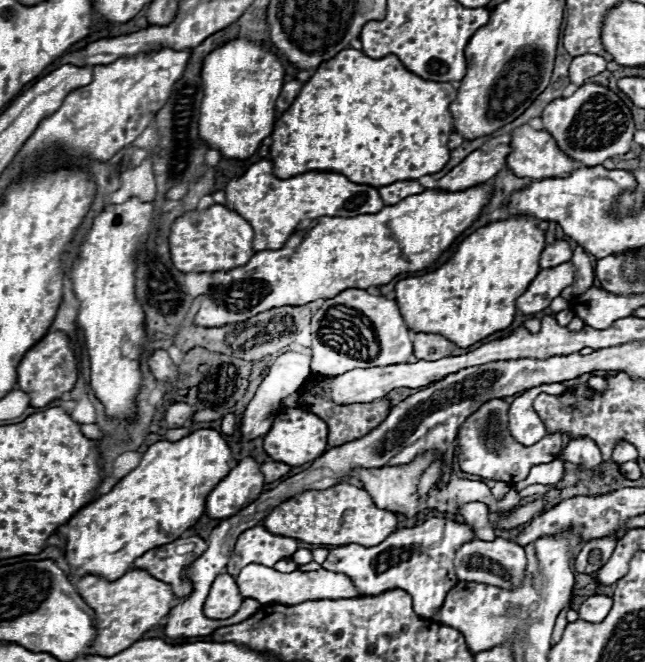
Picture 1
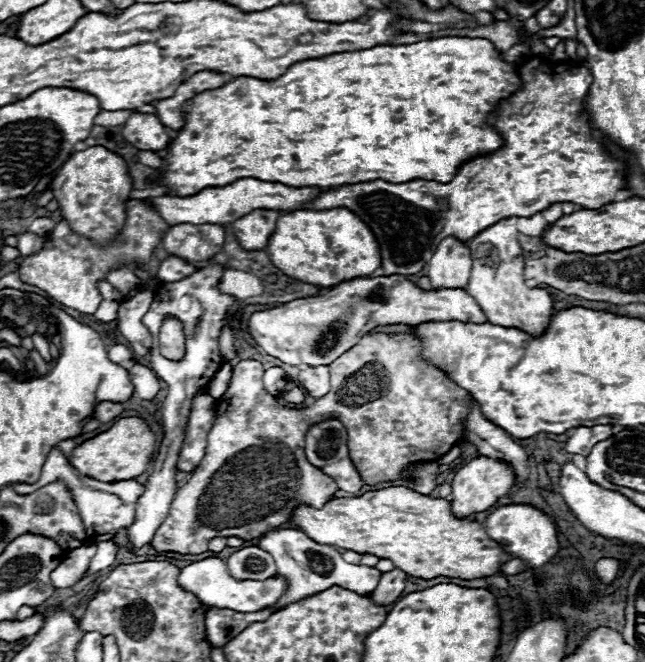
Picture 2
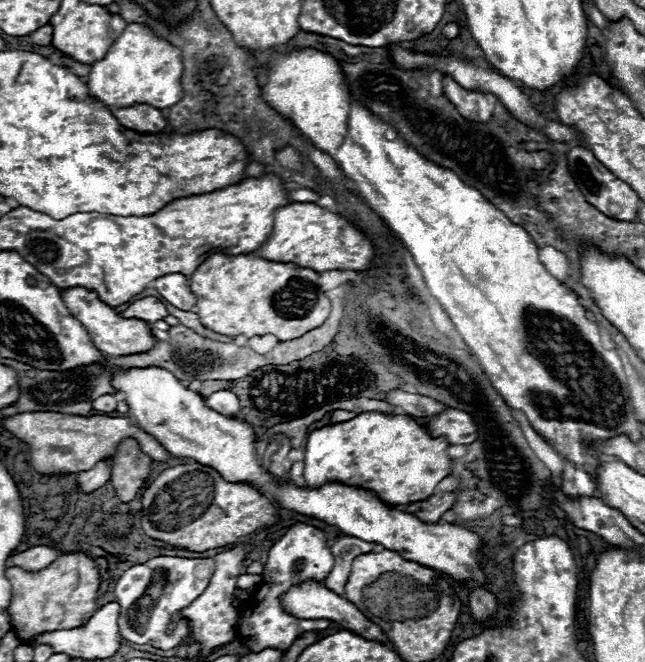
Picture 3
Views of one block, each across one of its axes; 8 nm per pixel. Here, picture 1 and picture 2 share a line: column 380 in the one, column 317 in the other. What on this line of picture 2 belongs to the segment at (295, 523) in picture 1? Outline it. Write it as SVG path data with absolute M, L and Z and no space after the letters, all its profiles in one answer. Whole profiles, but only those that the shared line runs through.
M406 486L366 492L360 498L334 498L322 508L296 508L296 526L320 544L346 548L358 554L388 558L414 578L450 576L474 580L494 576L510 560L504 548L488 538L484 526L472 518L456 518L446 498L430 498Z

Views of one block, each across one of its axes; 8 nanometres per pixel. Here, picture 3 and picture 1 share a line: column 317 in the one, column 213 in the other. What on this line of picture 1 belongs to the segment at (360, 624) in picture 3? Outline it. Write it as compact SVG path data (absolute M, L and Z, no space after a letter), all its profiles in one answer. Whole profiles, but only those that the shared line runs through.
M220 574L212 582L210 594L204 604L204 614L214 620L224 620L224 618L234 616L240 610L242 602L244 602L244 596L240 594L240 590L236 586L234 576Z

